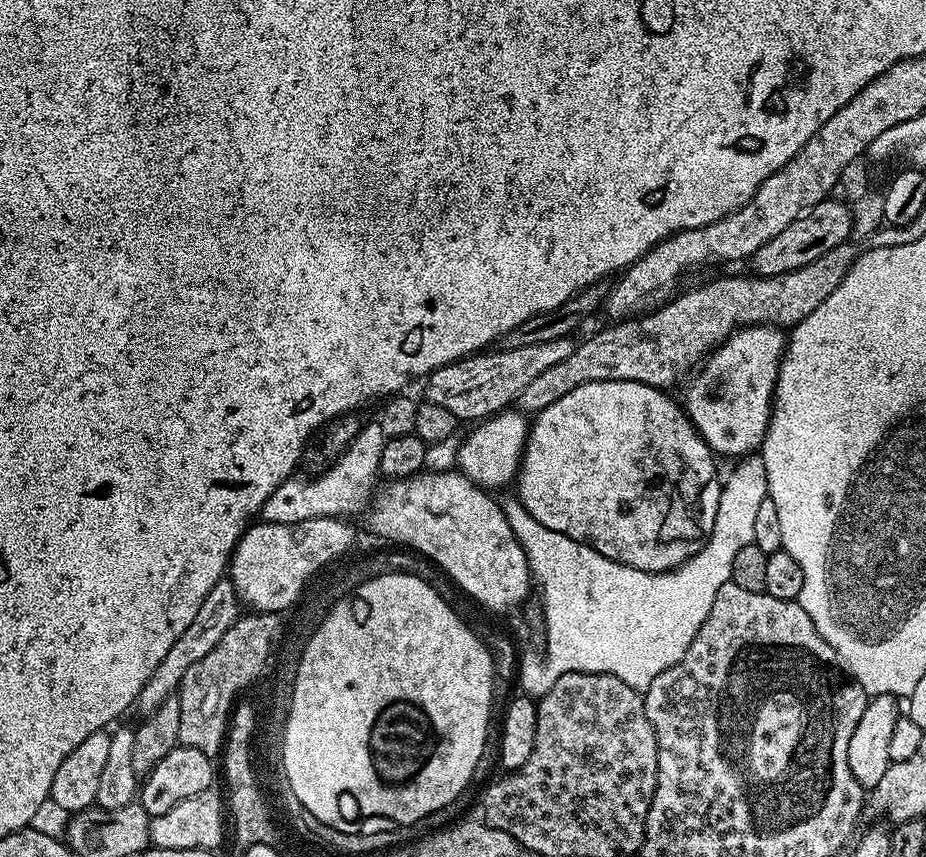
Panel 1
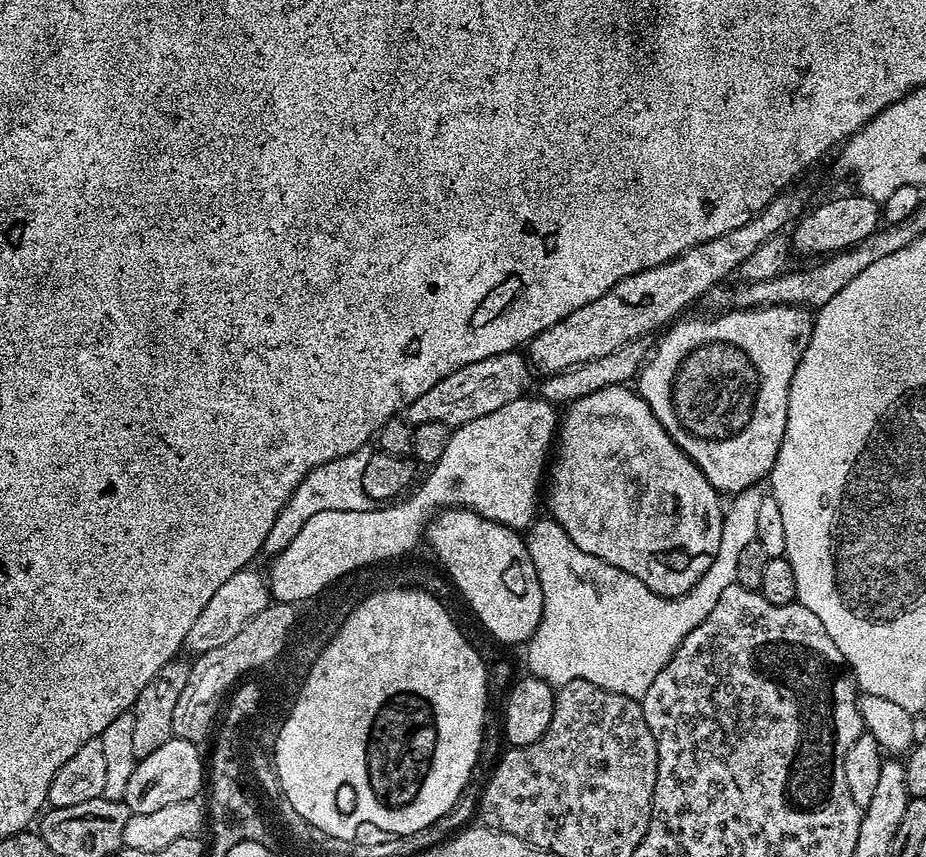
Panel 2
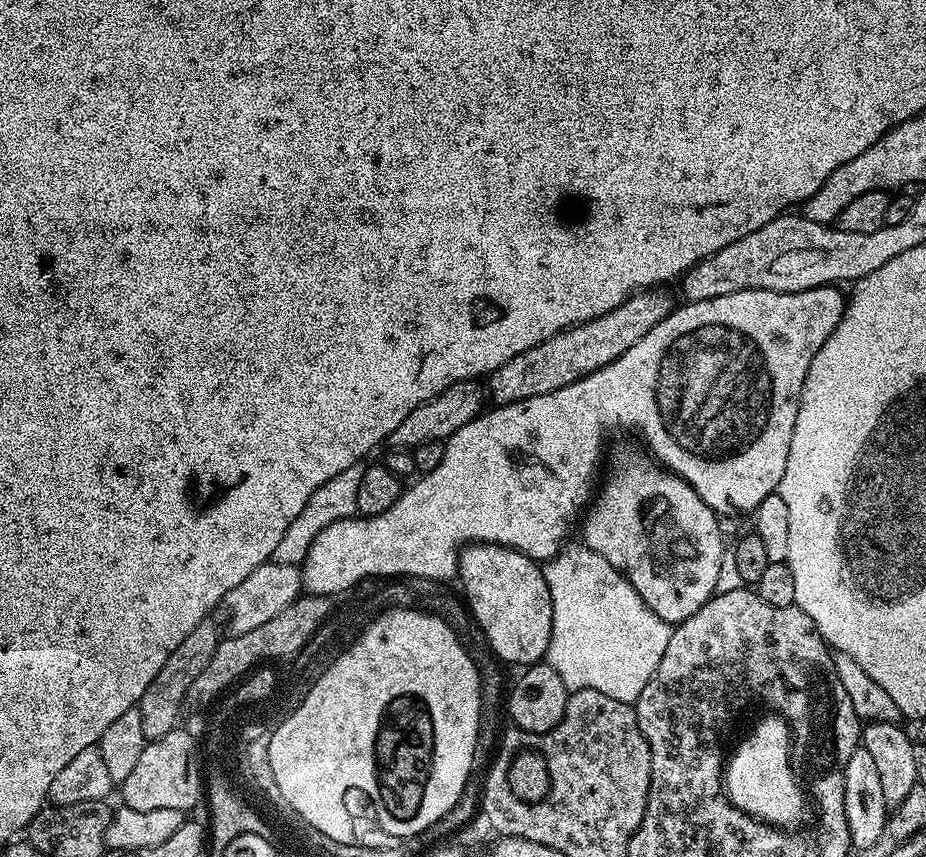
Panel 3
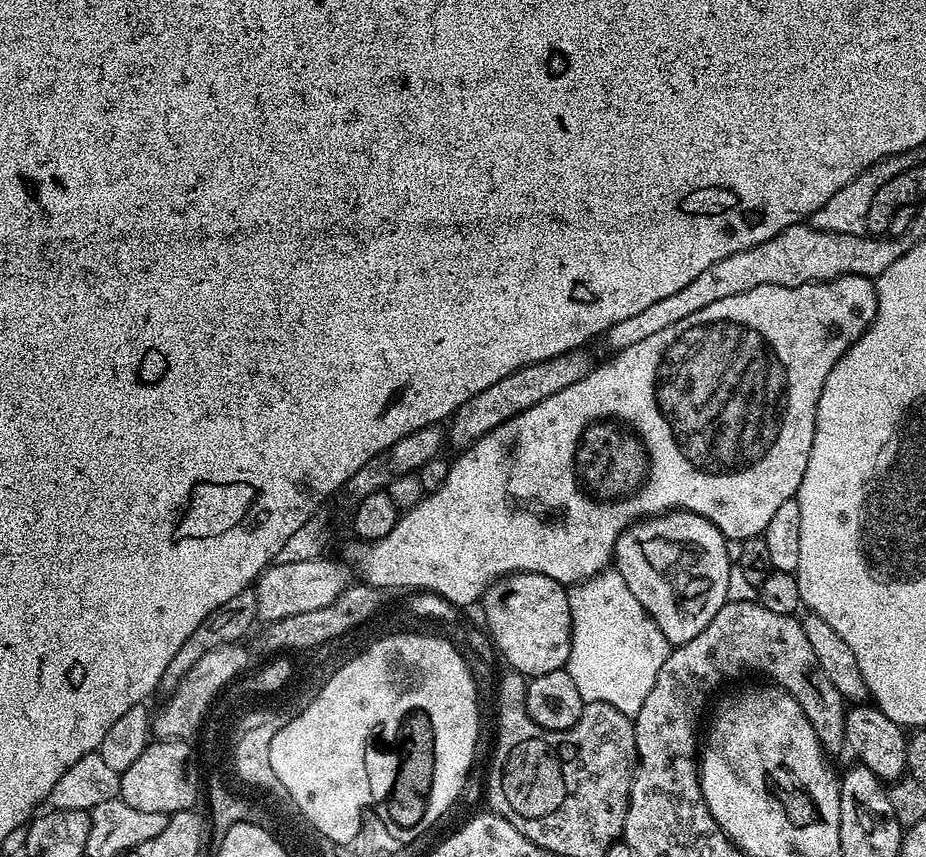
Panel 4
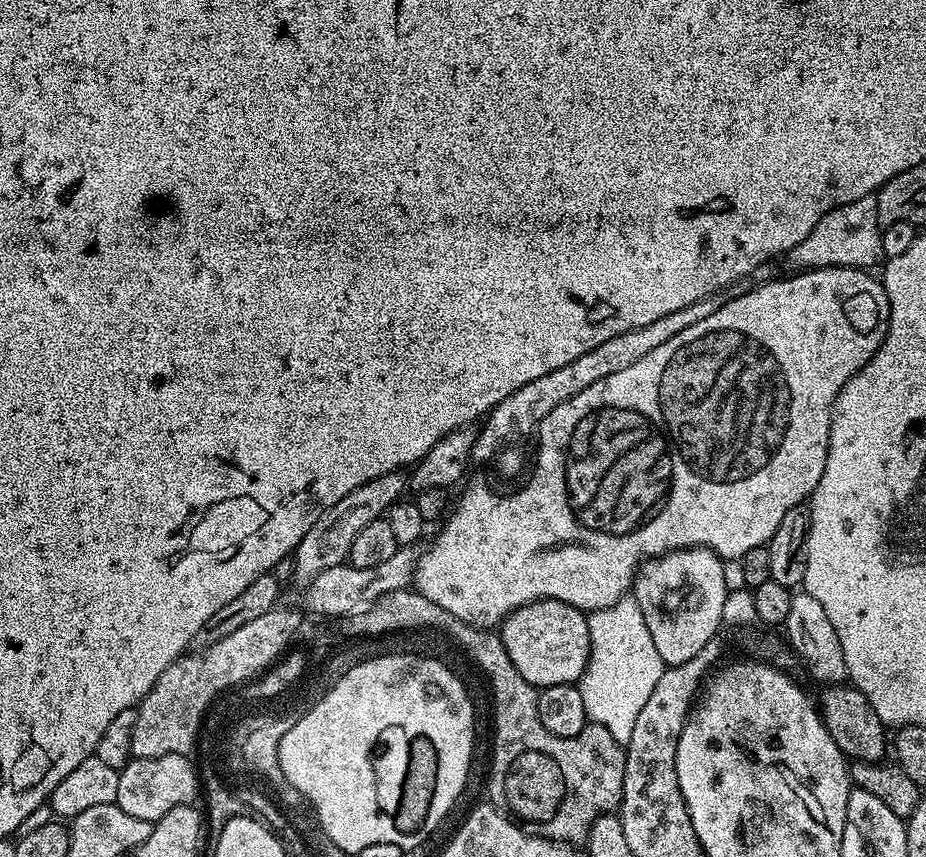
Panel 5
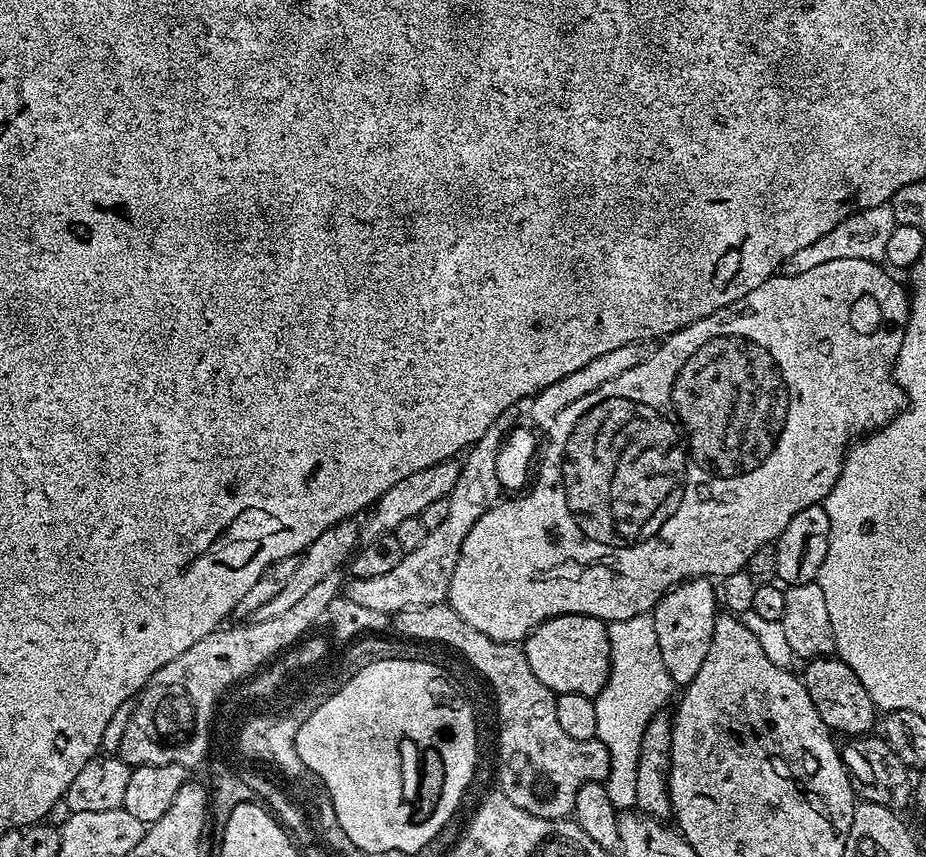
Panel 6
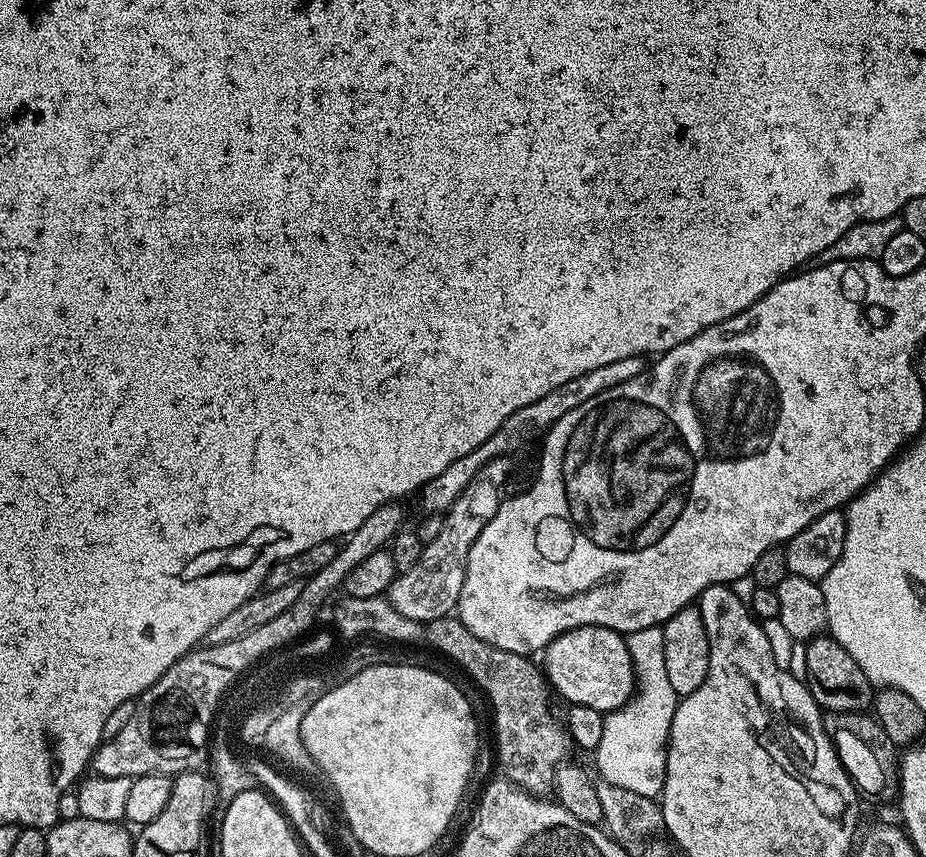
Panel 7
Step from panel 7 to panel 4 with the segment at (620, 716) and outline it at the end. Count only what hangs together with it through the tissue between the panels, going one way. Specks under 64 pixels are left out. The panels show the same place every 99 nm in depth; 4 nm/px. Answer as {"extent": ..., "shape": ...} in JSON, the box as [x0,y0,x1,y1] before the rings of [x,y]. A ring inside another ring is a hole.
{"extent":[566,570,670,717],"shape":[[[605,570],[588,580],[581,580],[569,591],[568,606],[572,615],[572,645],[568,654],[566,670],[570,674],[570,678],[574,678],[574,686],[578,686],[578,694],[585,702],[609,704],[614,706],[614,710],[618,710],[626,717],[636,717],[638,710],[642,710],[642,702],[646,702],[646,694],[650,694],[650,686],[654,686],[654,678],[658,678],[658,670],[662,670],[662,662],[666,662],[670,651],[668,639],[662,634],[662,630],[658,630],[658,626],[648,616],[648,613],[644,611],[638,598],[634,598],[634,594],[630,594],[630,586],[626,582],[622,582],[622,574],[619,570]]]}

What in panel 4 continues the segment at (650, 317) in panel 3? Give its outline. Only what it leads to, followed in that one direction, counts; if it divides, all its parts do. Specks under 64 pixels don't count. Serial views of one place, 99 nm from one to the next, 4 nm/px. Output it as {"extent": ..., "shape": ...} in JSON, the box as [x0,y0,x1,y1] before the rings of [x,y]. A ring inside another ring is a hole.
{"extent":[446,350,594,450],"shape":[[[584,350],[567,352],[565,356],[555,356],[506,374],[506,378],[498,378],[494,386],[486,386],[482,394],[474,394],[452,413],[446,428],[447,439],[449,441],[452,439],[456,450],[469,448],[475,440],[482,438],[491,428],[502,426],[502,422],[542,402],[542,398],[550,398],[550,394],[558,394],[558,390],[566,390],[566,386],[574,386],[574,382],[586,378],[586,374],[594,367],[594,360],[591,360],[586,353],[587,351]]]}

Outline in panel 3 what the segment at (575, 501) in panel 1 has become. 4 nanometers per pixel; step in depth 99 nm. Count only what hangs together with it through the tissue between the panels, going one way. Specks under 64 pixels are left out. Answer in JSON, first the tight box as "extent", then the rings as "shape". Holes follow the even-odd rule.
{"extent":[582,448,726,626],"shape":[[[628,448],[622,449],[613,458],[612,469],[609,470],[608,477],[606,477],[607,472],[603,477],[602,487],[597,491],[590,507],[587,509],[582,525],[584,524],[585,530],[588,531],[586,546],[590,550],[602,554],[602,558],[606,558],[606,562],[610,562],[610,566],[617,568],[632,583],[634,590],[638,590],[638,594],[646,602],[646,606],[650,606],[650,610],[654,614],[658,614],[660,620],[665,620],[669,626],[675,626],[694,614],[698,614],[698,610],[702,610],[704,603],[717,593],[716,583],[718,582],[719,572],[722,570],[722,562],[726,555],[724,536],[716,529],[720,524],[721,517],[710,506],[700,503],[700,497],[695,495],[692,489],[685,485],[682,477],[677,476],[674,472],[669,472],[667,468],[661,466],[655,459],[647,459],[640,460],[636,458],[635,454]]]}

